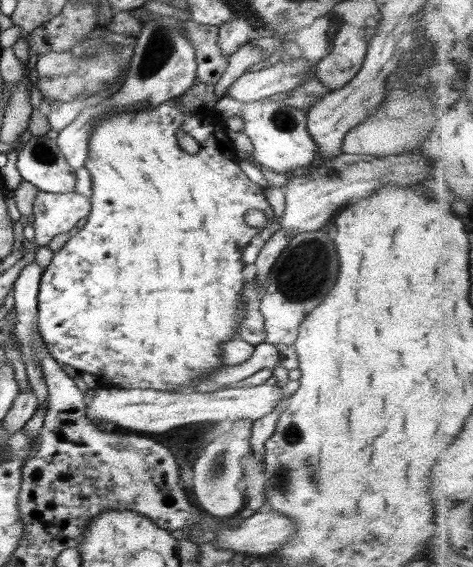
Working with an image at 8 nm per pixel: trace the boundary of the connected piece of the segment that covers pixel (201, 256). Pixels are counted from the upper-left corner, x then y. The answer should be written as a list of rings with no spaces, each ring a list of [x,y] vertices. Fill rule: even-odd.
[[[178,97],[170,98],[157,106],[150,106],[149,108],[139,109],[139,112],[133,112],[133,108],[131,108],[131,112],[127,112],[127,109],[122,109],[121,112],[112,112],[111,114],[106,114],[102,116],[95,124],[94,130],[92,130],[90,139],[89,139],[89,152],[87,160],[85,161],[85,168],[90,172],[90,178],[92,180],[92,196],[89,198],[91,203],[91,210],[87,216],[87,222],[79,233],[75,237],[71,237],[71,239],[59,250],[59,252],[55,253],[53,256],[52,264],[49,264],[43,270],[43,276],[41,276],[39,283],[39,293],[38,293],[38,313],[37,313],[37,324],[38,337],[46,344],[46,350],[49,355],[53,357],[53,360],[63,368],[65,365],[69,365],[73,367],[79,374],[81,373],[89,373],[95,375],[98,379],[100,386],[105,387],[119,387],[121,389],[125,388],[133,388],[133,389],[149,389],[153,390],[173,390],[176,388],[185,388],[187,391],[192,389],[195,384],[203,380],[203,377],[207,377],[207,375],[211,375],[215,369],[221,369],[224,366],[222,358],[222,344],[237,337],[238,324],[240,320],[242,320],[242,314],[244,314],[246,305],[243,304],[243,300],[241,300],[241,293],[243,293],[243,267],[244,262],[241,260],[241,253],[243,253],[243,249],[251,243],[251,239],[255,238],[255,236],[259,235],[262,228],[251,228],[251,226],[247,226],[245,222],[243,222],[243,216],[247,210],[261,210],[261,212],[265,213],[267,216],[267,220],[269,220],[269,224],[272,221],[275,221],[275,216],[273,215],[273,209],[271,205],[265,199],[265,194],[263,193],[263,187],[260,187],[256,183],[253,183],[243,170],[239,166],[239,159],[237,156],[237,150],[235,146],[230,141],[230,138],[226,135],[227,129],[224,128],[224,124],[222,123],[223,118],[219,117],[219,115],[215,115],[213,112],[205,111],[197,111],[193,114],[189,114],[180,108],[180,100]],[[177,130],[183,130],[183,132],[187,132],[197,140],[199,143],[199,151],[195,155],[191,155],[186,153],[181,149],[179,143],[177,143],[177,137],[175,134]]]

